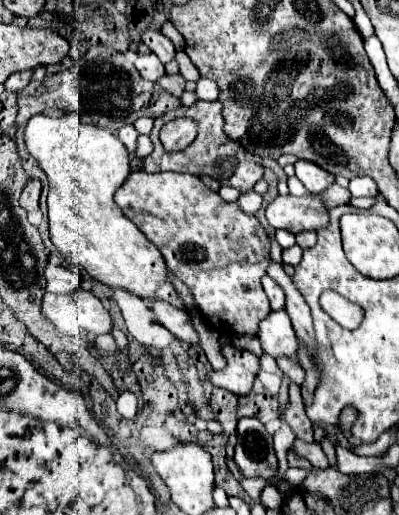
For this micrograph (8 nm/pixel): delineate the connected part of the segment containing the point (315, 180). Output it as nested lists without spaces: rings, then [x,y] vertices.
[[[298,160],[294,166],[296,166],[296,178],[298,178],[312,194],[320,194],[320,192],[324,192],[328,186],[334,184],[334,176],[328,174],[326,170],[322,170],[320,166],[312,164],[312,162]]]

